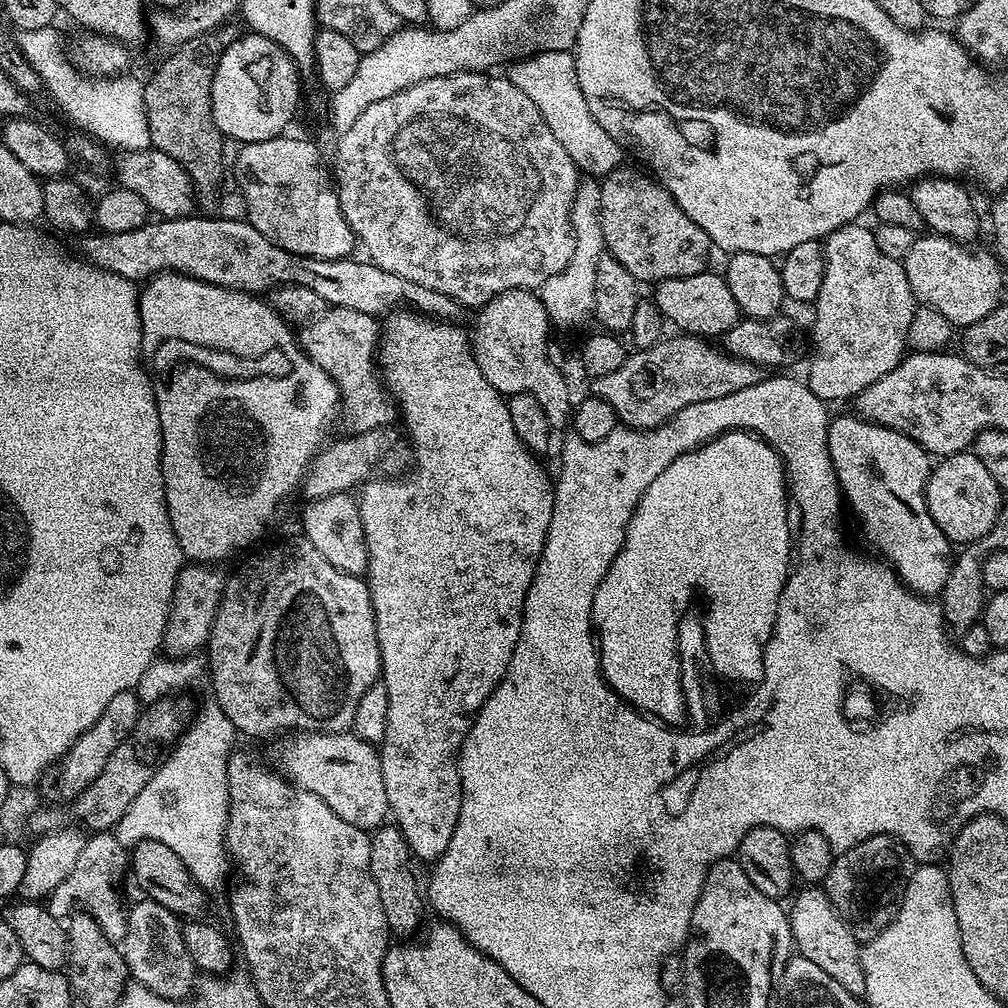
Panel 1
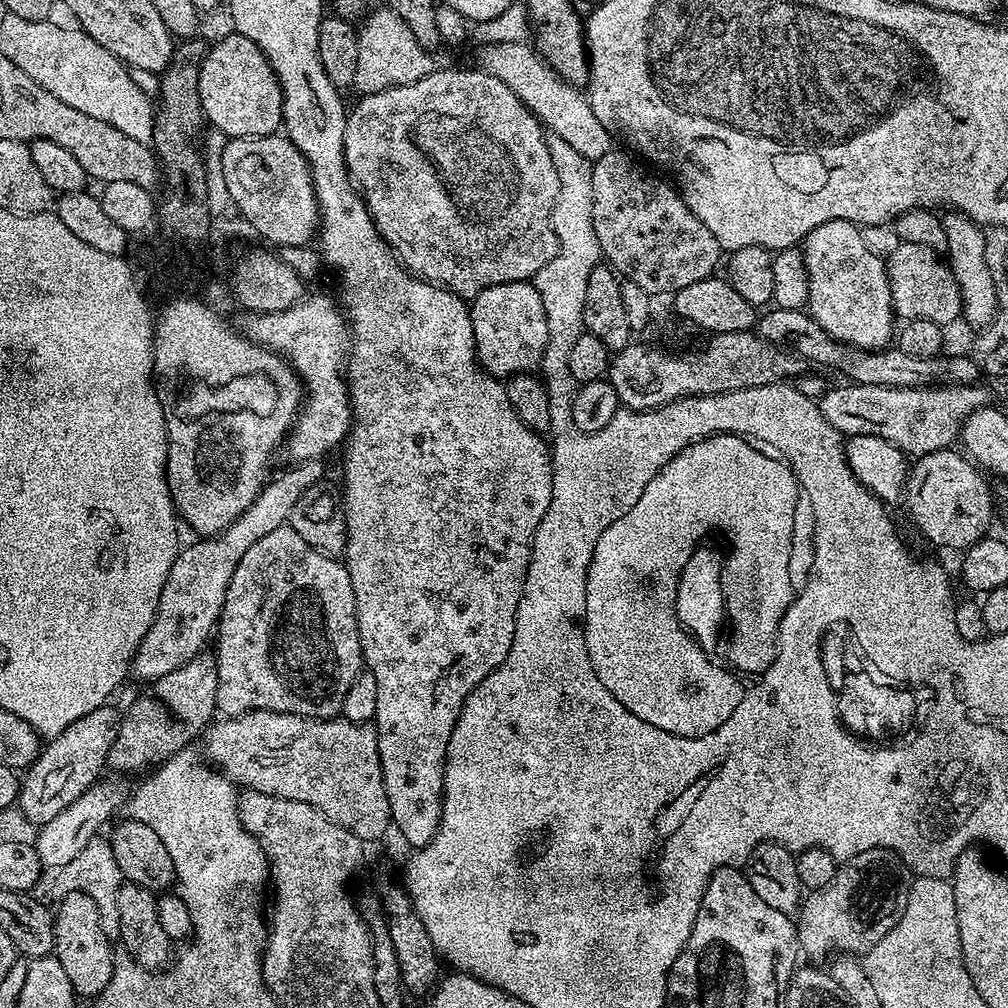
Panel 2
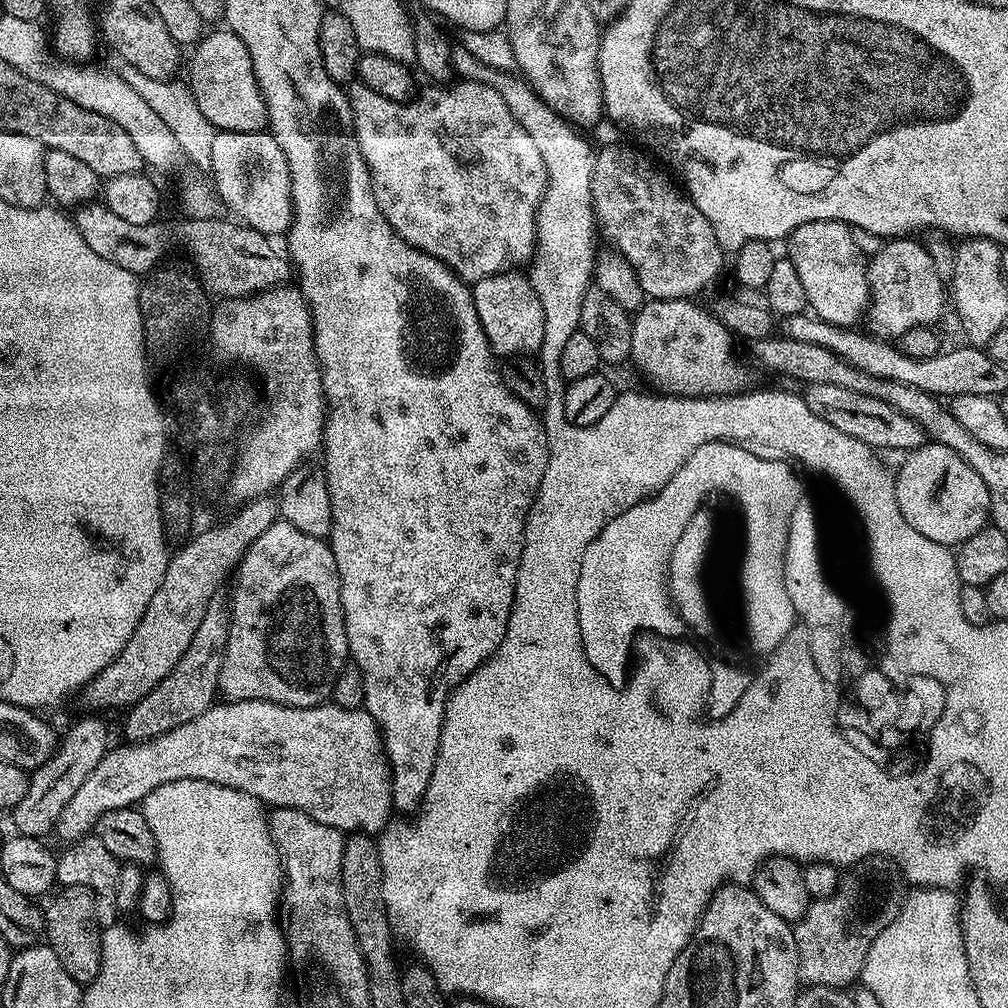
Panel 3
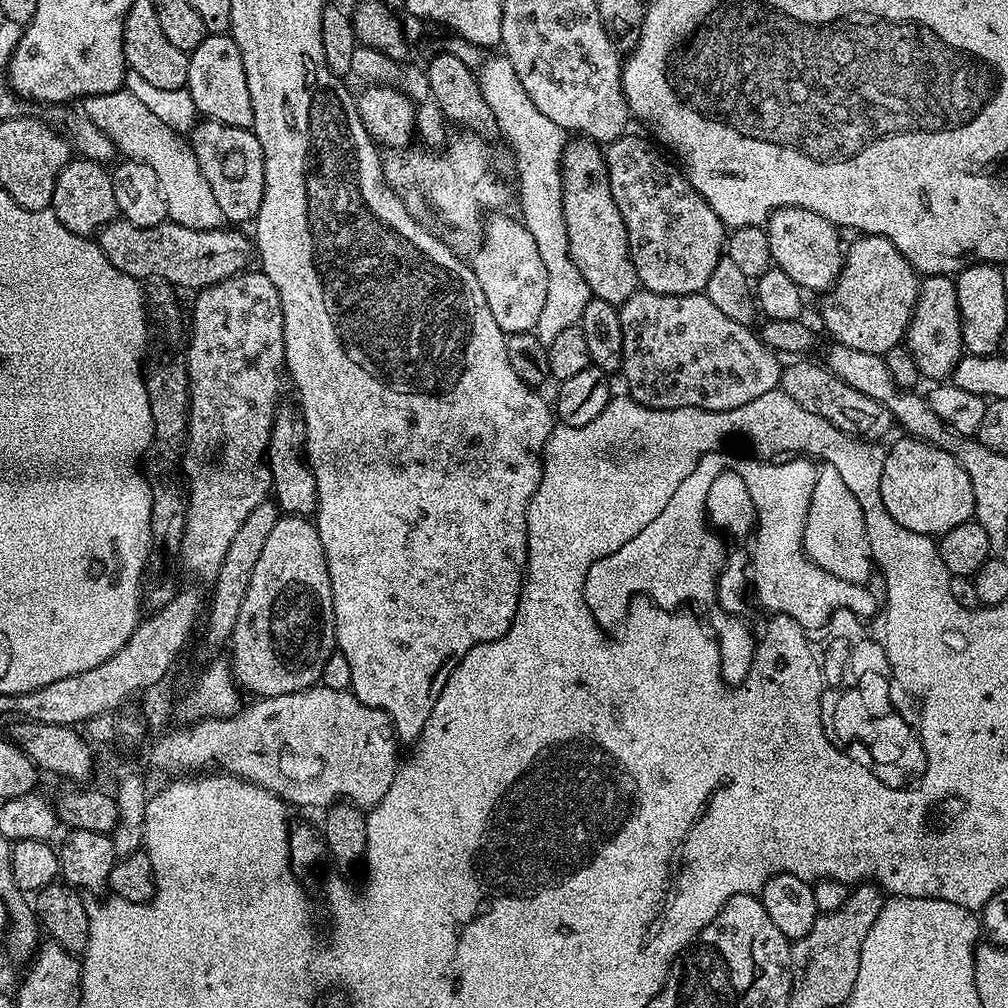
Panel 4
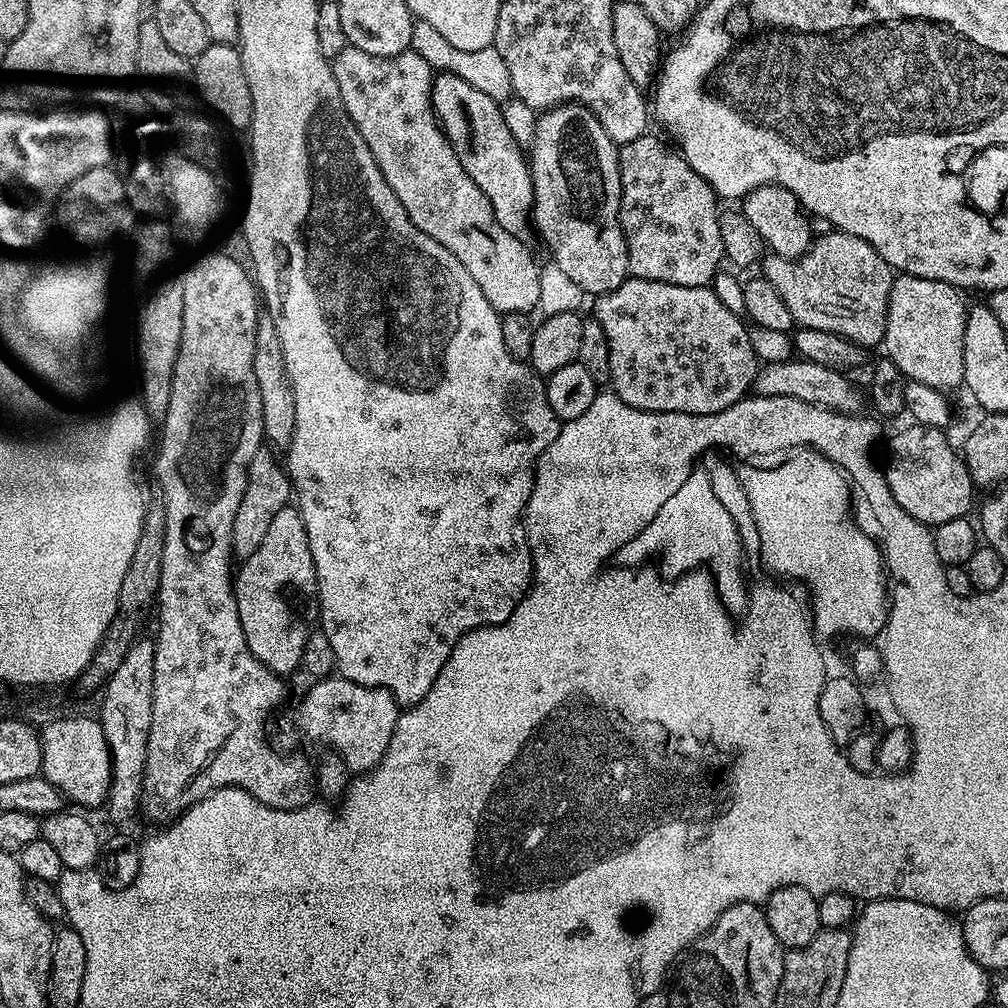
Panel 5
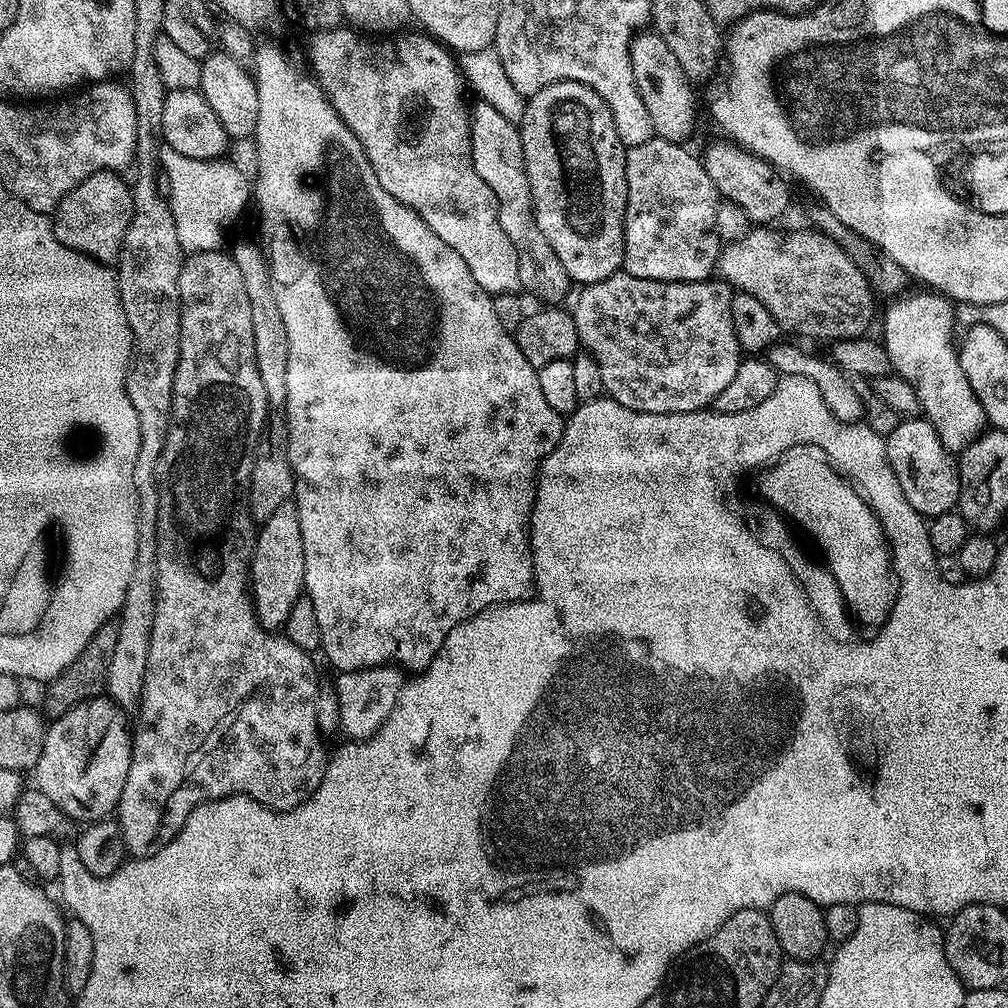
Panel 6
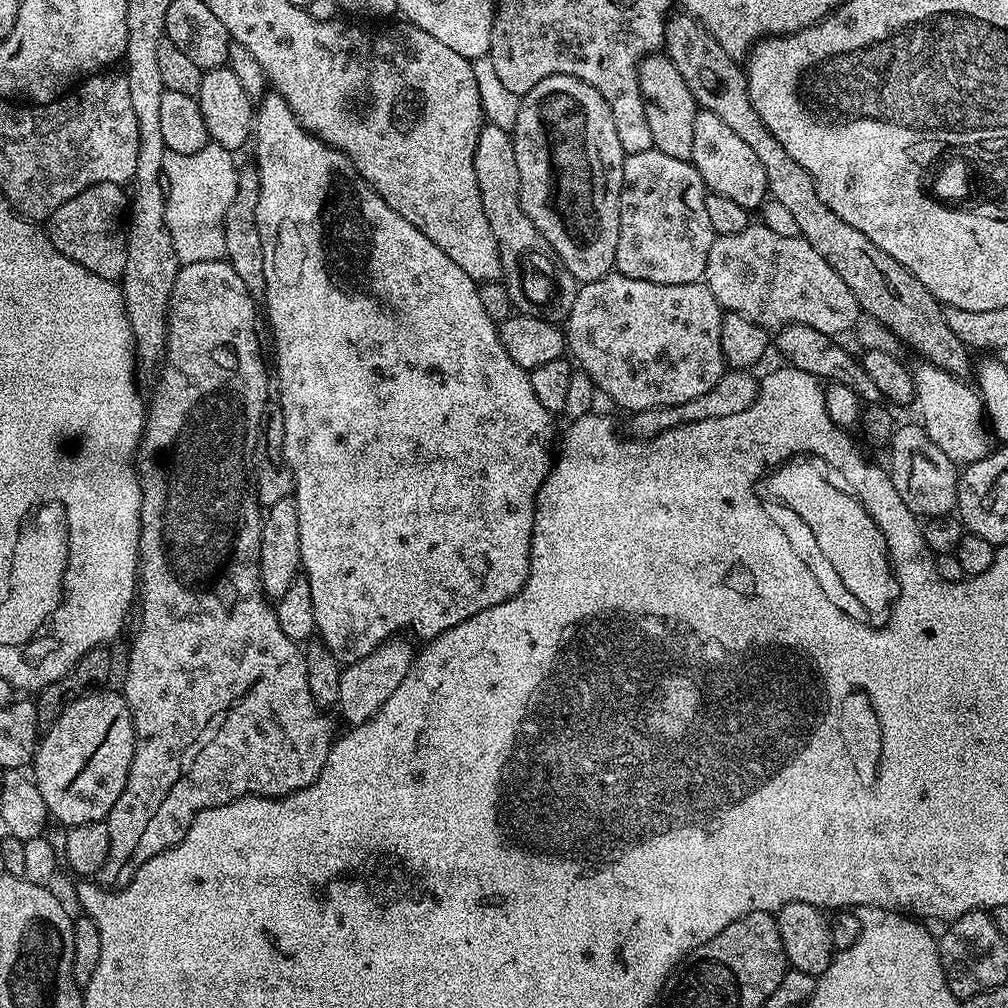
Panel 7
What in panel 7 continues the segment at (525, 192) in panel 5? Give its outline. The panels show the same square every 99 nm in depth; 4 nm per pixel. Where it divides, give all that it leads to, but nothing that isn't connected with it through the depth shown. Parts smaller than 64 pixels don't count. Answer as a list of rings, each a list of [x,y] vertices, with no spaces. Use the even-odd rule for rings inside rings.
[[[485,123],[478,134],[478,146],[474,150],[474,170],[478,178],[478,190],[482,198],[482,206],[486,210],[486,218],[490,222],[490,230],[494,230],[494,238],[500,247],[500,257],[502,258],[502,283],[507,288],[512,299],[513,309],[517,313],[525,316],[537,316],[543,320],[549,320],[551,324],[560,324],[567,321],[570,310],[574,306],[574,298],[578,282],[566,270],[562,258],[542,238],[538,226],[526,218],[526,214],[520,205],[520,179],[518,178],[518,158],[514,158],[514,142],[512,141],[512,132],[506,129],[500,129],[498,126]]]

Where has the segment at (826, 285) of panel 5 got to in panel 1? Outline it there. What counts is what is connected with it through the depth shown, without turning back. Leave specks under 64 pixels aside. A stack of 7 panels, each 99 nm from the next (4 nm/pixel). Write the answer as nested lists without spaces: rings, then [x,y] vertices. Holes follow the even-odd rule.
[[[935,234],[924,235],[914,240],[902,259],[908,287],[921,305],[936,308],[938,314],[942,314],[942,318],[954,326],[978,322],[1000,307],[1005,273],[991,251],[971,252],[968,249],[971,247],[965,246],[961,241]]]

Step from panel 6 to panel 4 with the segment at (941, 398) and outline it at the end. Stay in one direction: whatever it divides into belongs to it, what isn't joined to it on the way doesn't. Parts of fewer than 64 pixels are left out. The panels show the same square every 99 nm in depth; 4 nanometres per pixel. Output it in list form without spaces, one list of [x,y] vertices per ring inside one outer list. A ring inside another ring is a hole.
[[[951,275],[924,276],[920,282],[920,293],[916,299],[916,305],[912,311],[912,321],[908,323],[906,333],[906,347],[908,353],[914,358],[921,377],[932,379],[932,382],[940,382],[951,377],[956,368],[956,363],[964,352],[964,339],[960,333],[960,311],[958,310],[958,298],[956,297],[956,281]]]

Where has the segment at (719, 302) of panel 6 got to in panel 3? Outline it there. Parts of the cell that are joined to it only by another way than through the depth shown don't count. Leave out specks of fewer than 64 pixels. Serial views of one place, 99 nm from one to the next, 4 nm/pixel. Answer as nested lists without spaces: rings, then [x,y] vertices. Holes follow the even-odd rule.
[[[645,299],[632,316],[631,363],[653,384],[653,389],[669,396],[735,396],[749,387],[748,372],[744,364],[732,353],[734,337],[715,311],[696,304],[695,299],[654,300]]]

